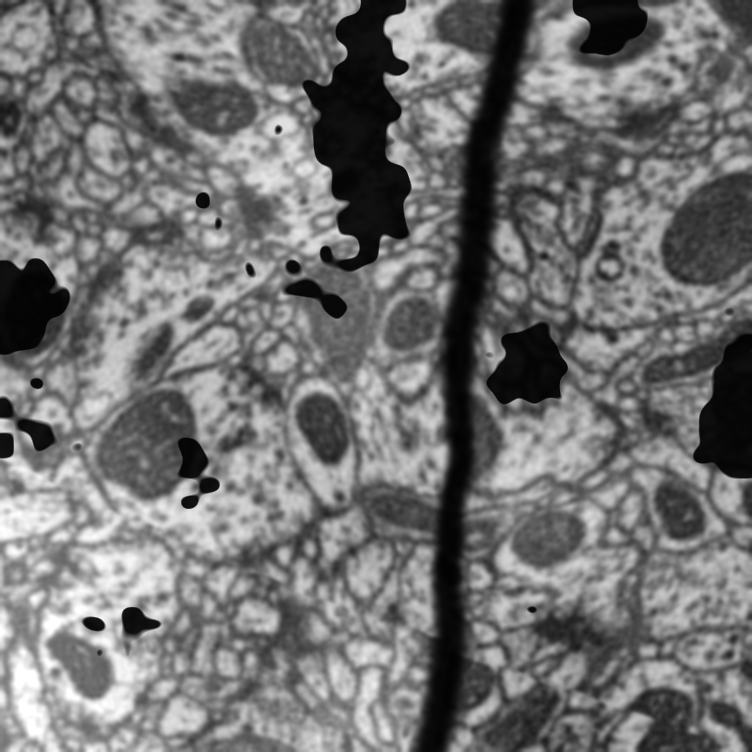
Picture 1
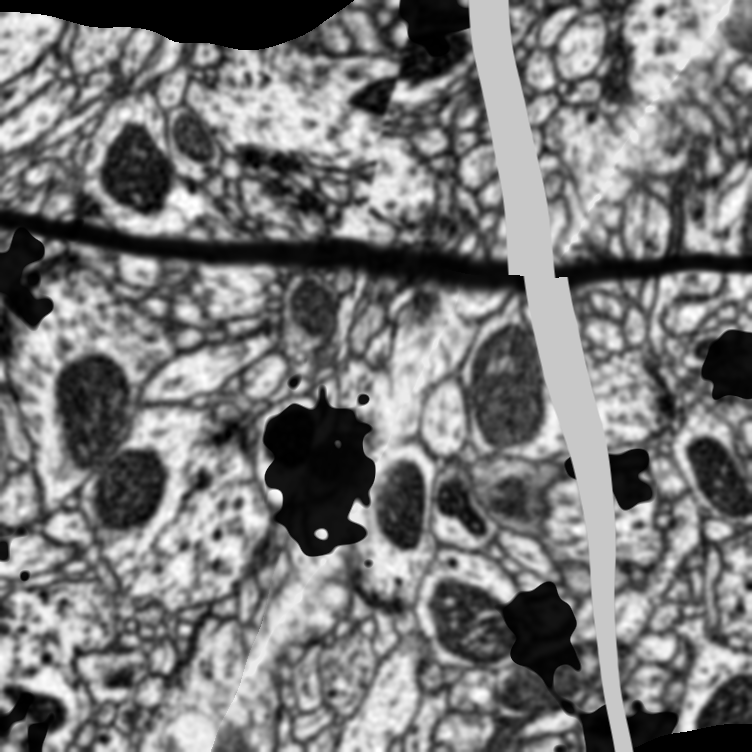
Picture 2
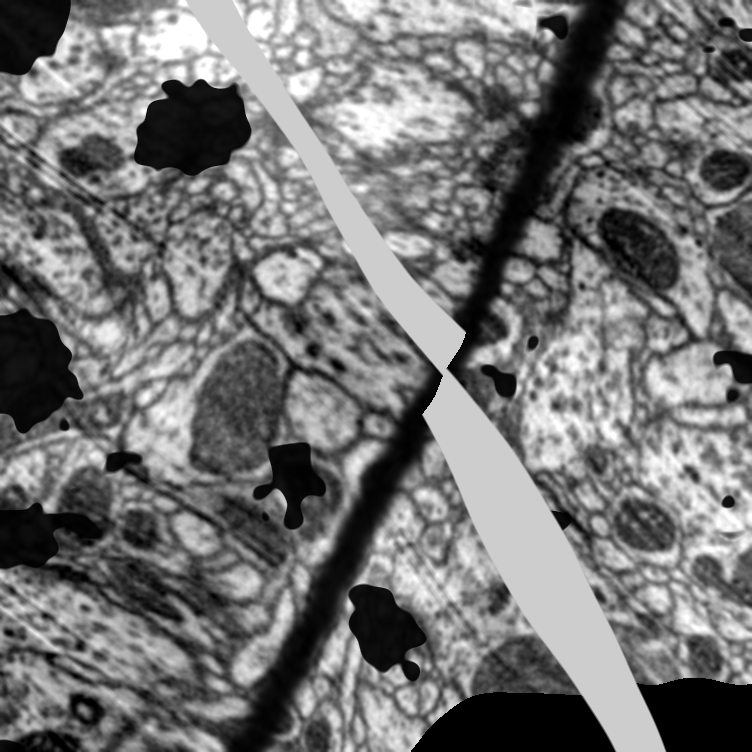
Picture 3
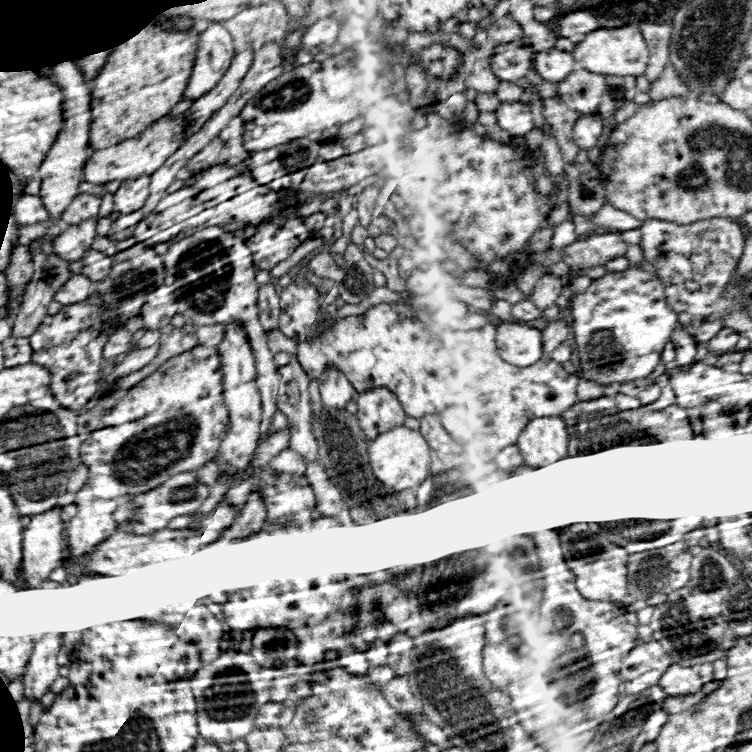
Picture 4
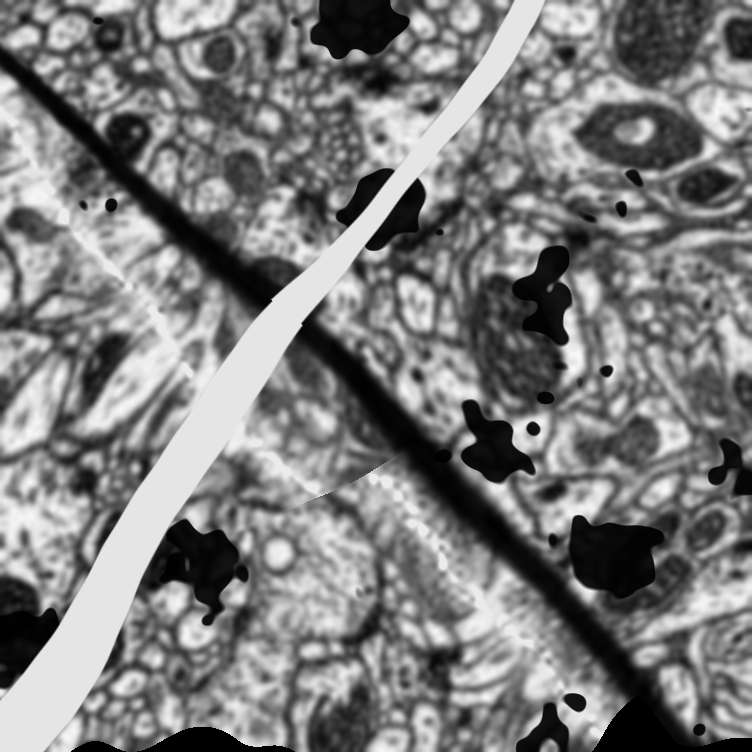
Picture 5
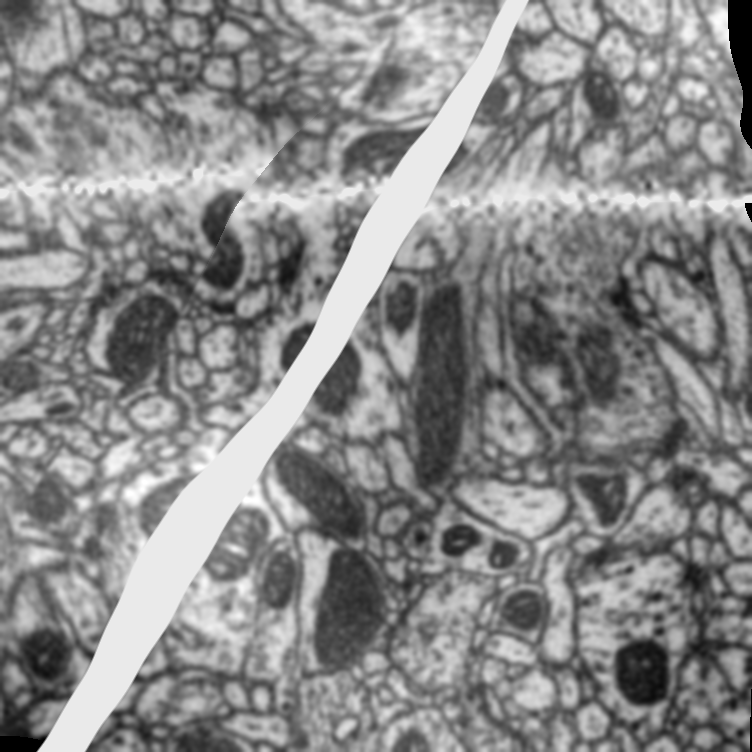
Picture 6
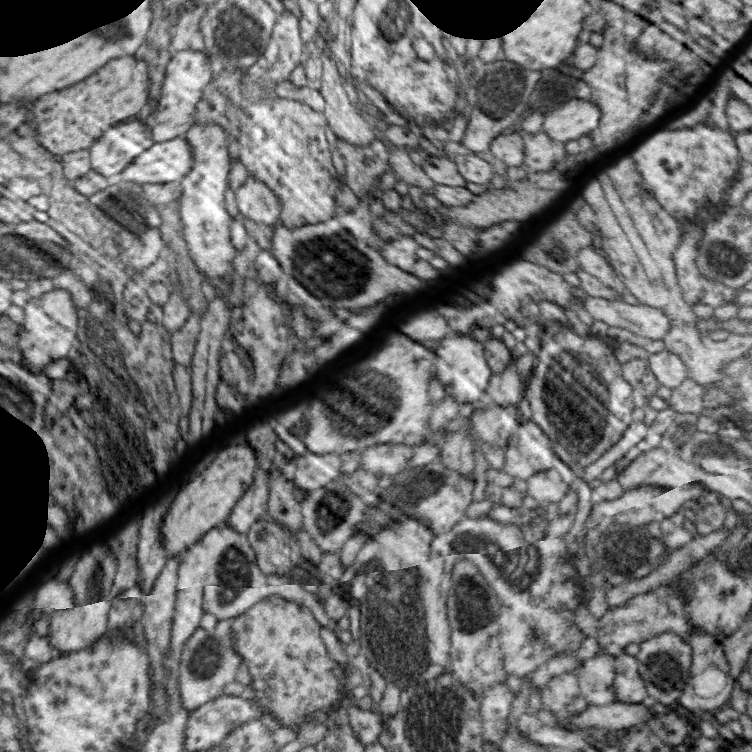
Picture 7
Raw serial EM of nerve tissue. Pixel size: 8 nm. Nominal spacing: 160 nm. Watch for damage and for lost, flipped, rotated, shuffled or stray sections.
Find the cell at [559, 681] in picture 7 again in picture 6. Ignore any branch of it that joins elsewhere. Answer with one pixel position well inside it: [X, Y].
[196, 701]

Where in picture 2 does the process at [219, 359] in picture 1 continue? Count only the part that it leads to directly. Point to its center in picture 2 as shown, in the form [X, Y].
[202, 371]

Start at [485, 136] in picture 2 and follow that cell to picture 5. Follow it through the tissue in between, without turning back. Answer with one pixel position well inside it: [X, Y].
[536, 47]

